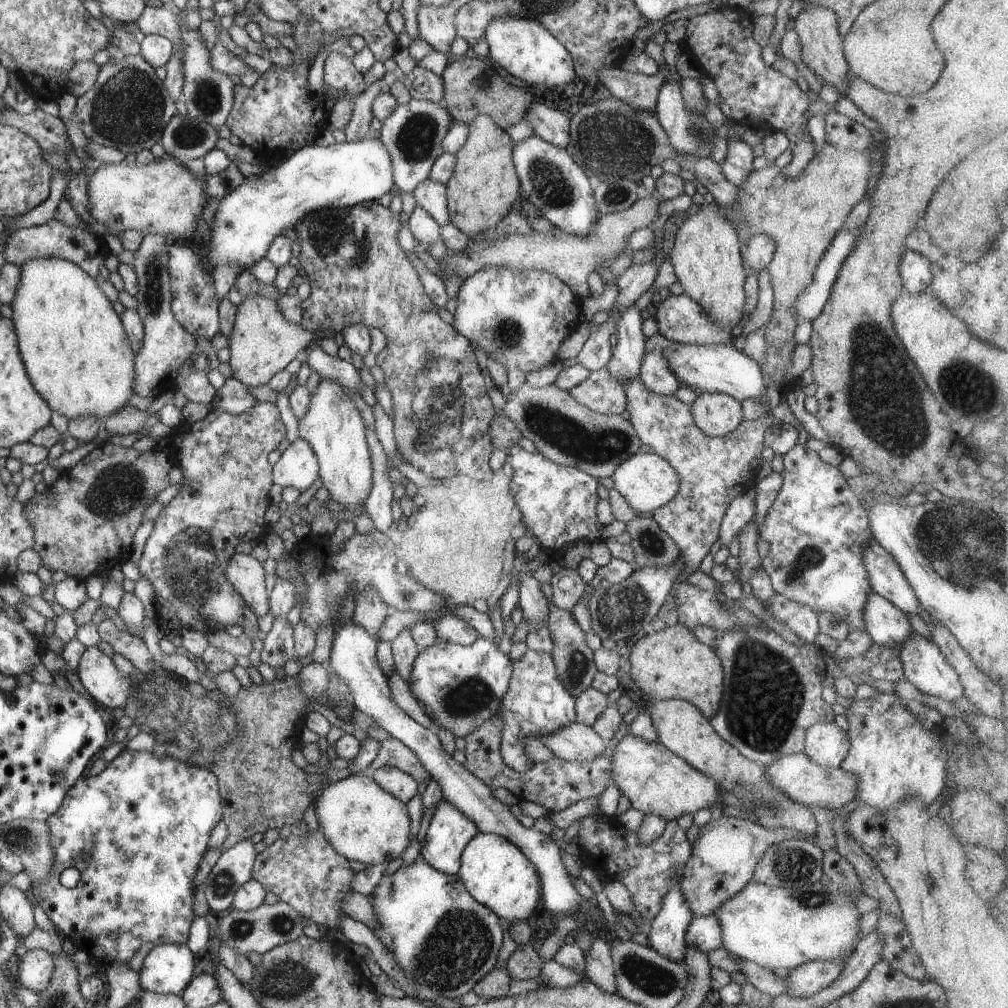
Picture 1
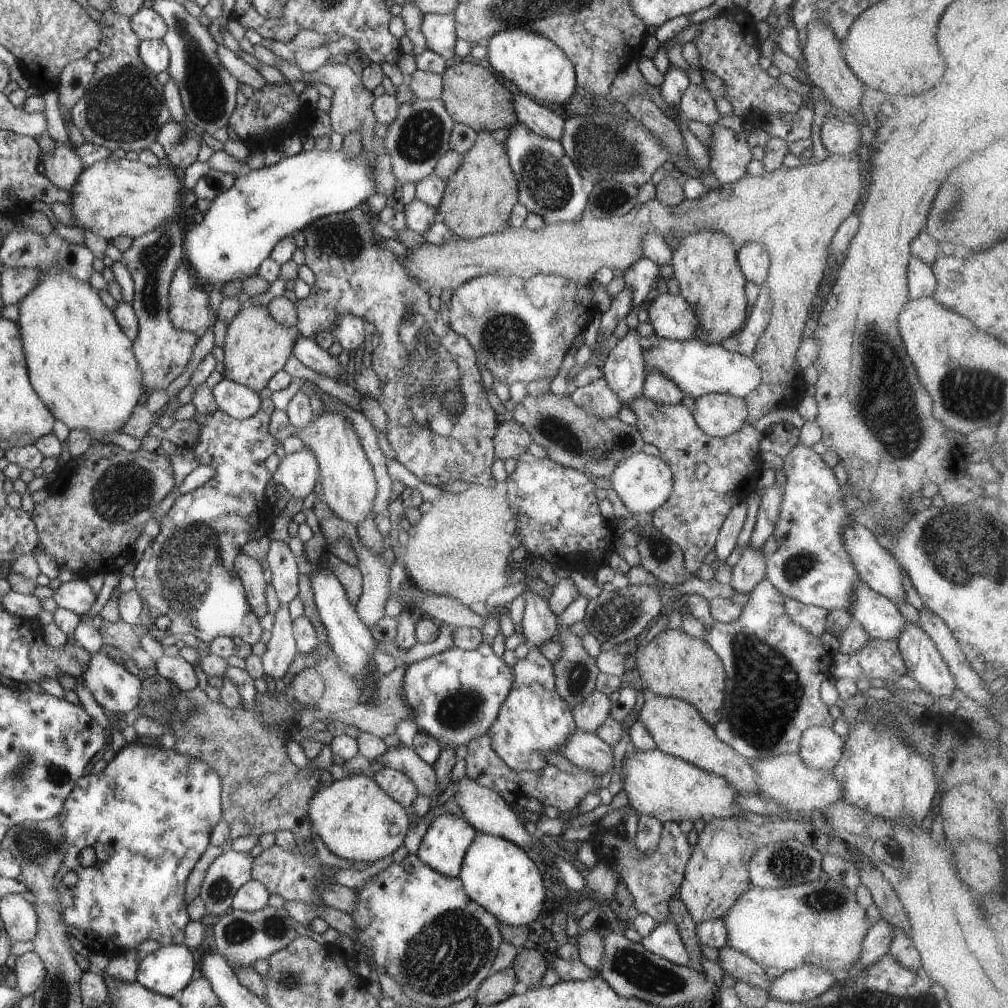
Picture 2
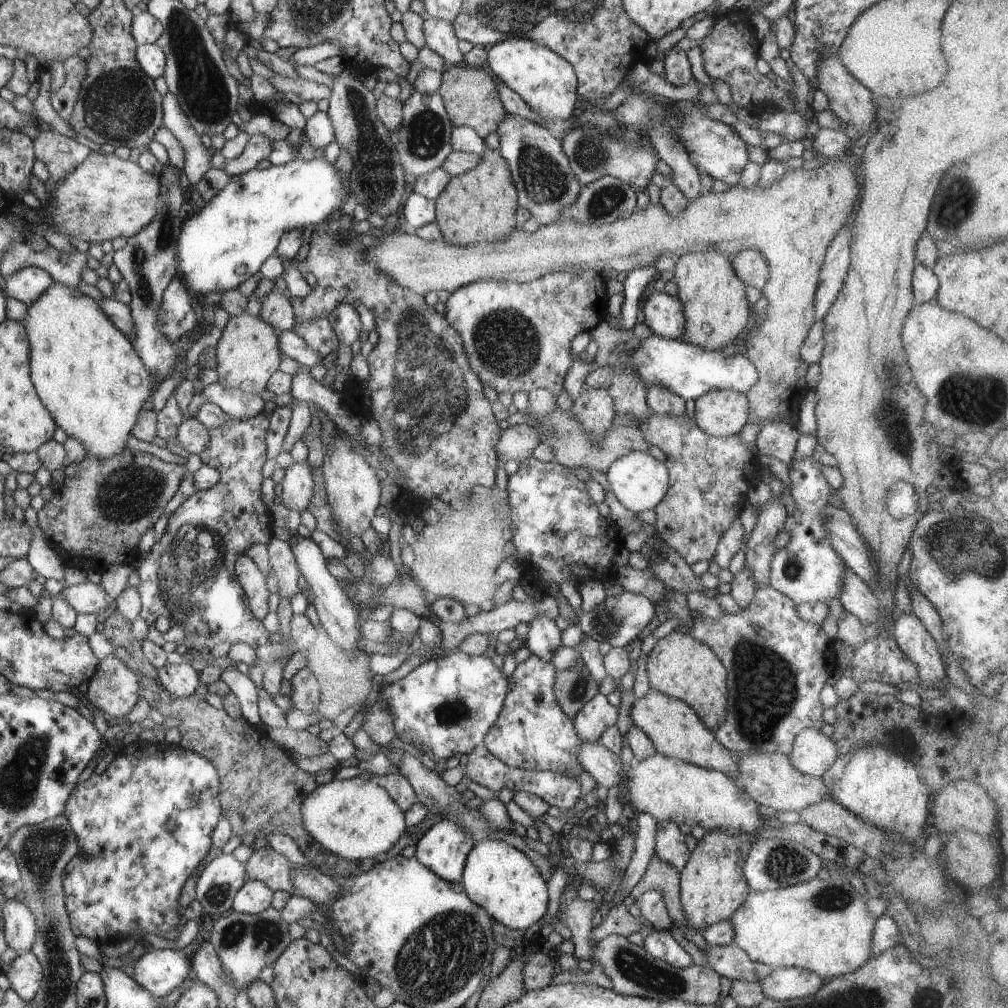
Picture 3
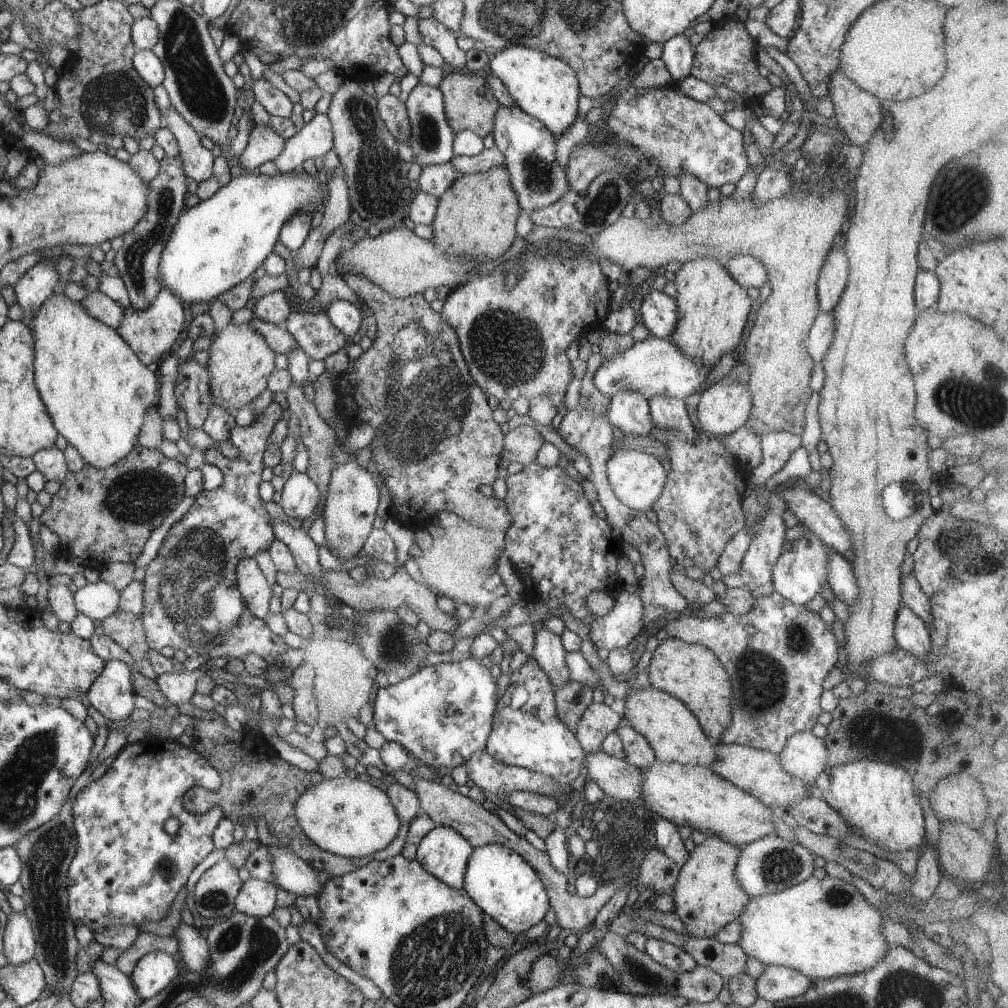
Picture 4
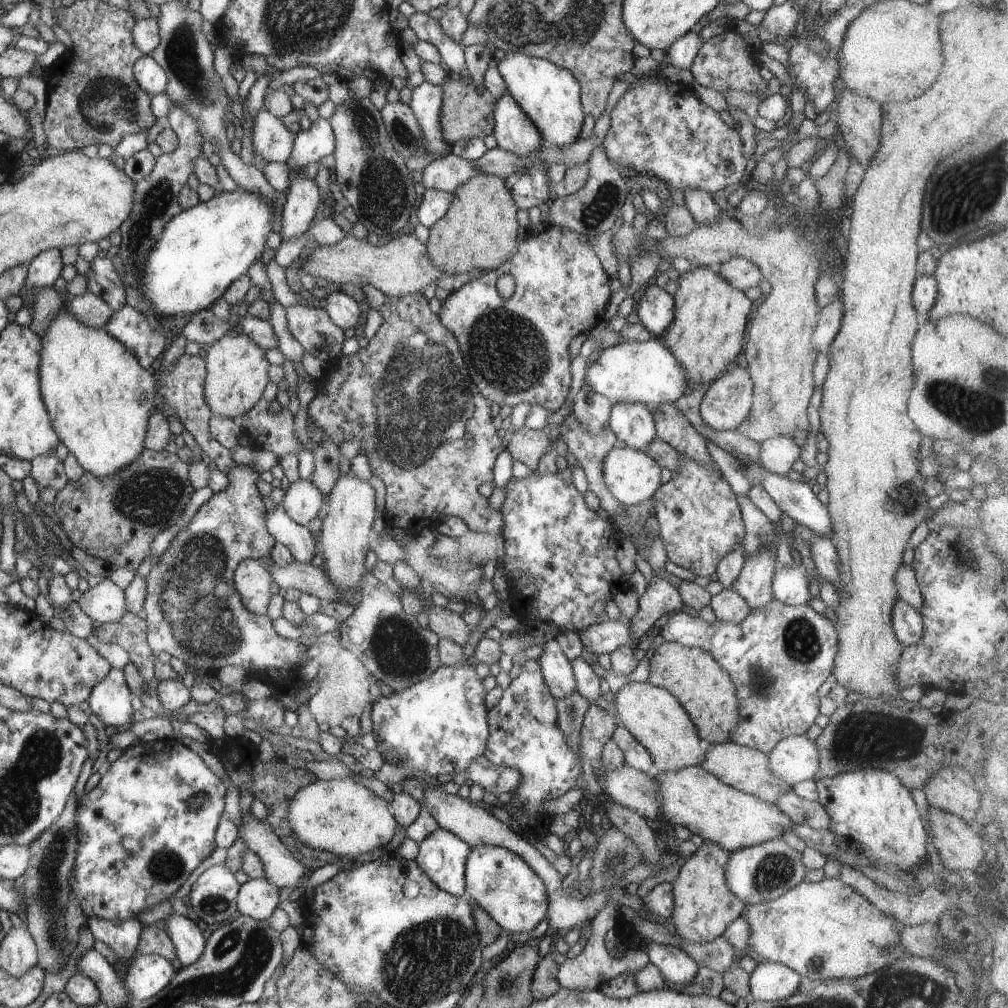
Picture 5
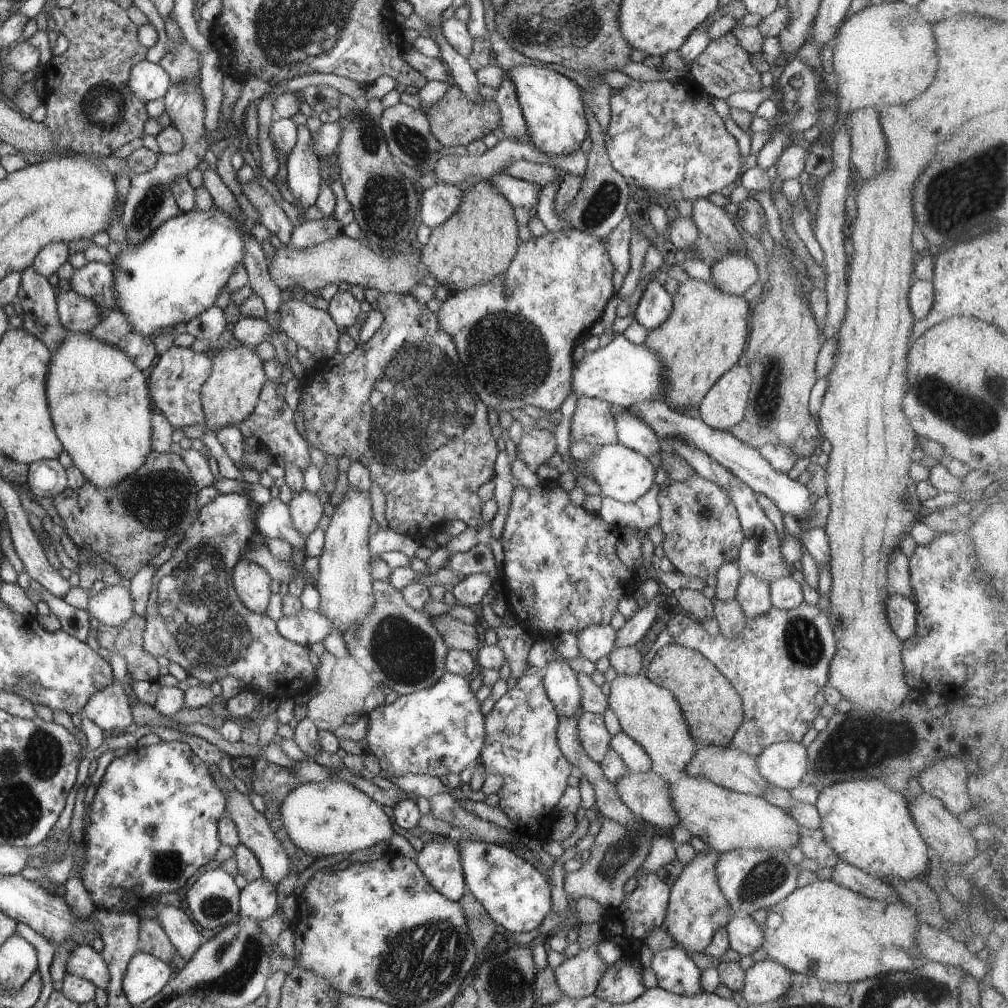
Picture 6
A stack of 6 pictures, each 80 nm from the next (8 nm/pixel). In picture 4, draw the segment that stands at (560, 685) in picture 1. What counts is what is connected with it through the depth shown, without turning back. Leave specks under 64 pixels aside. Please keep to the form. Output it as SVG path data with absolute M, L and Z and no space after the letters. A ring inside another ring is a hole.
M532 657L518 672L511 673L510 684L496 703L485 751L505 765L553 778L565 791L577 795L583 793L588 782L587 754L577 736L558 718L553 684Z

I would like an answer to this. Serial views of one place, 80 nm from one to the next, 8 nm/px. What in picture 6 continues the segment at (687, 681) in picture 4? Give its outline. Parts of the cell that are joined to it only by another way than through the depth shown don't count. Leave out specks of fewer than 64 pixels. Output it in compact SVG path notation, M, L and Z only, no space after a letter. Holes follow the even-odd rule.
M669 644L657 650L643 674L658 686L668 689L676 697L689 733L696 744L731 746L733 736L743 721L743 700L710 659L688 647Z

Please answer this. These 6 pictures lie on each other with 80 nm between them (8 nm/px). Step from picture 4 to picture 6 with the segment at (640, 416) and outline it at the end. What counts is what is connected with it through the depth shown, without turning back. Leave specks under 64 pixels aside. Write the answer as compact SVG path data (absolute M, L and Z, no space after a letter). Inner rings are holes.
M627 410L614 411L618 443L642 453L654 468L662 468L663 454L656 433L637 416Z

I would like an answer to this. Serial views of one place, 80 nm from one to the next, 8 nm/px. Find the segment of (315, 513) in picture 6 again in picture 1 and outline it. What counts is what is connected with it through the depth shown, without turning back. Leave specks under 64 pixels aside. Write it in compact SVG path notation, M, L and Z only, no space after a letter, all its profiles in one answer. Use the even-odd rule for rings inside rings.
M297 438L286 448L280 460L273 466L273 484L283 489L292 486L300 493L308 490L319 476L319 464L312 446Z

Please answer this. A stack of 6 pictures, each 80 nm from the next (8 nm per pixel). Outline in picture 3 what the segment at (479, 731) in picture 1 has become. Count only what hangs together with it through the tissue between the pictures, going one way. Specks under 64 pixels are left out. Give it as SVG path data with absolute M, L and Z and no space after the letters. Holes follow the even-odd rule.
M483 744L476 746L468 755L469 761L466 764L465 772L466 780L474 781L496 794L500 793L502 788L508 788L515 793L526 791L543 798L550 806L558 806L562 810L574 807L574 804L580 799L581 781L576 780L576 778L565 777L552 771L531 771L530 769L508 766L492 756L492 753Z

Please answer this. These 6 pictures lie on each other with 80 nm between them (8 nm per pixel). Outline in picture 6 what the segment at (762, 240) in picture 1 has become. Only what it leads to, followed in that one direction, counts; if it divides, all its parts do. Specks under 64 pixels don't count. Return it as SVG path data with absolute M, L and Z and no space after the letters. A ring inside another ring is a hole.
M732 253L718 259L711 267L710 282L729 295L741 297L758 281L758 271L754 261L744 255Z

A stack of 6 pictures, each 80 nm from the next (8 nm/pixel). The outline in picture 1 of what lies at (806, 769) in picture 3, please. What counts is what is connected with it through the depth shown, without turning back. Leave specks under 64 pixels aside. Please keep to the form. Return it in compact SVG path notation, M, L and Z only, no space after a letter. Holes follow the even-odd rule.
M818 722L806 730L805 752L812 762L840 767L850 750L848 734L835 723Z

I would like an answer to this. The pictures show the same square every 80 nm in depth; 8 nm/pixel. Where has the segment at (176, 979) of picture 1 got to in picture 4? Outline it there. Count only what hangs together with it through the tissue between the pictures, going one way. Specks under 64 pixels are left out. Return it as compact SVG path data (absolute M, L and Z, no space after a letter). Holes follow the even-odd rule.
M160 951L149 952L137 960L136 966L128 975L139 995L149 999L175 981L178 977L178 964L169 954Z

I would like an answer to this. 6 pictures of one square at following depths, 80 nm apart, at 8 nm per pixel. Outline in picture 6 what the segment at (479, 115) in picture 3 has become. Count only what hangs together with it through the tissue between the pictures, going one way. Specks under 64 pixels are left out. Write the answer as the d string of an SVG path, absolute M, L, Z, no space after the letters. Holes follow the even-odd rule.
M454 84L427 110L427 117L432 134L446 148L460 145L467 147L472 141L483 139L501 124L499 106L495 100L486 100L481 96L478 103L470 102Z

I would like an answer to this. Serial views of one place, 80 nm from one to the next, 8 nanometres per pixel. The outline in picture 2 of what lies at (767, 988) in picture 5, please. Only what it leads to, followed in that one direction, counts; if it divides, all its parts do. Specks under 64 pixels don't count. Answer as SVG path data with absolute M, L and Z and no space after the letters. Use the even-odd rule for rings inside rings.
M804 964L774 978L767 991L772 999L802 1003L817 998L826 990L830 990L837 983L837 976L814 964Z

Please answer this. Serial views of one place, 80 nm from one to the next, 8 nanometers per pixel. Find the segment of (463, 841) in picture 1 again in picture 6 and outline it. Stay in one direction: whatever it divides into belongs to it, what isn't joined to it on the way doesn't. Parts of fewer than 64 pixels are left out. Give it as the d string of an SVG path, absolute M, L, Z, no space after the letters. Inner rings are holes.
M437 835L429 843L419 845L418 856L414 861L422 871L424 878L444 898L458 903L467 891L467 886L463 877L460 853L456 848L455 842L452 842L450 838Z

